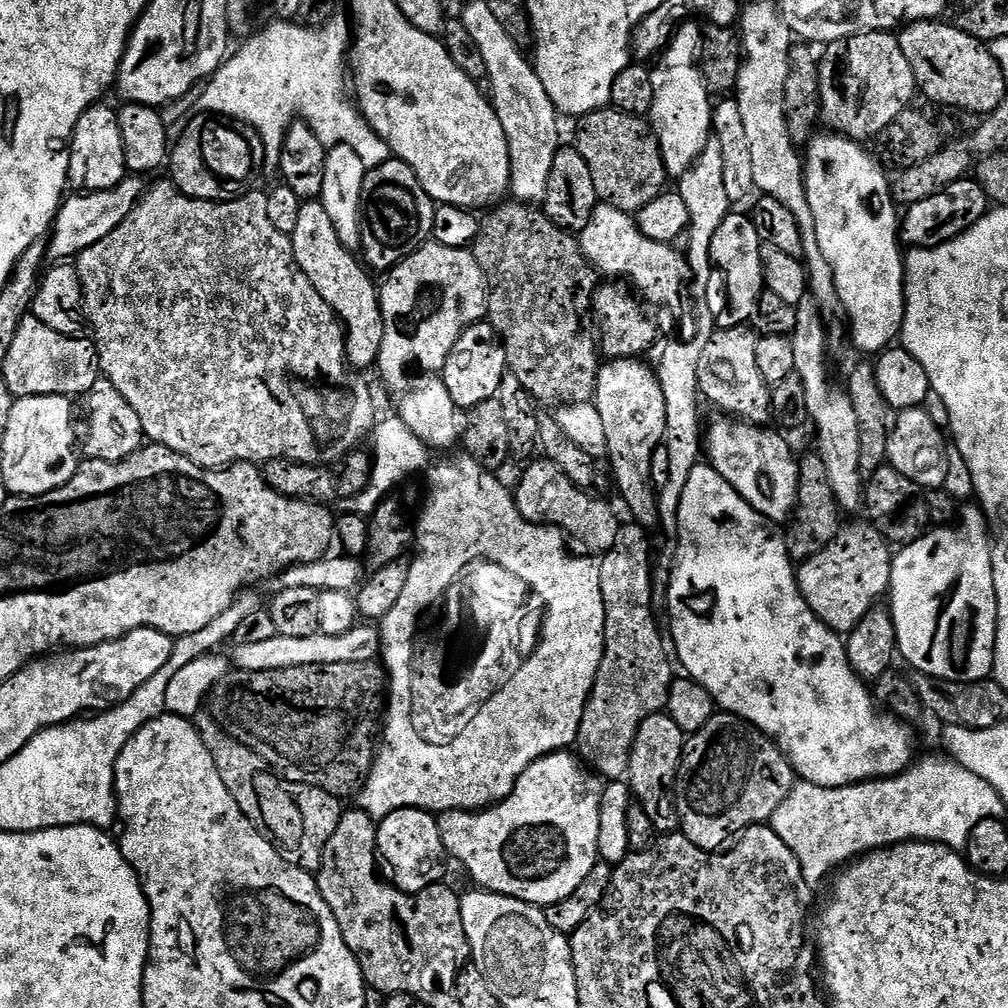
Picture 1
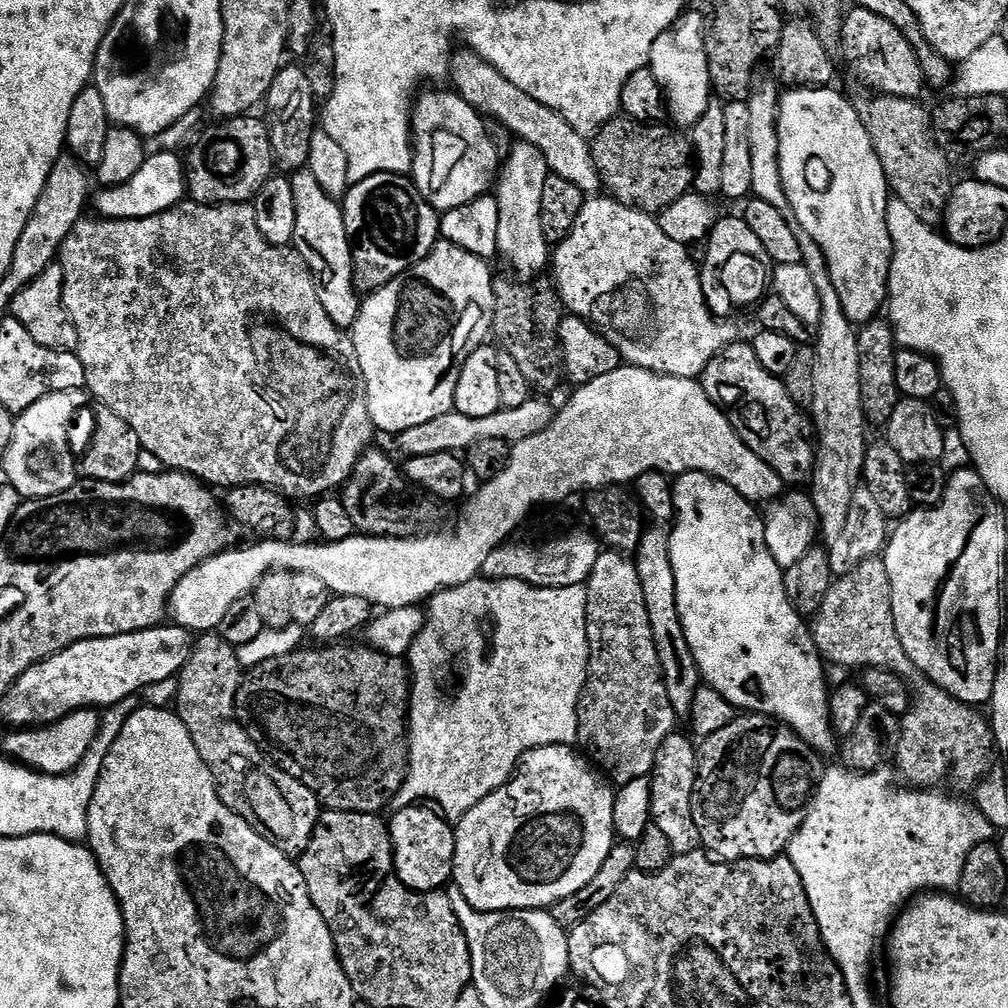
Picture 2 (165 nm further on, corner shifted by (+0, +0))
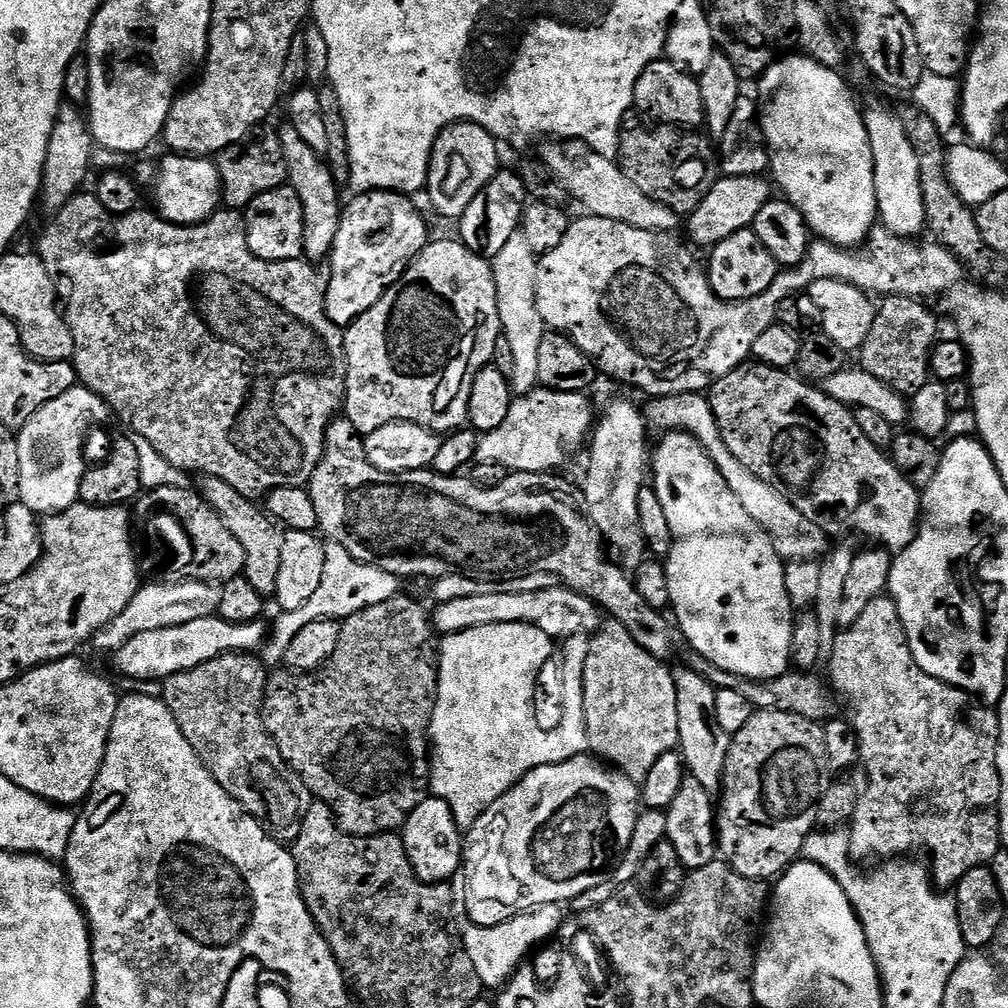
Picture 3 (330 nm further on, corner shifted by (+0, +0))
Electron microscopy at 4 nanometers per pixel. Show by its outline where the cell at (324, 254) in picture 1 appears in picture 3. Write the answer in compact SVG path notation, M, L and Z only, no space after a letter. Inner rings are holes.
M291 126L279 129L280 141L282 142L282 154L286 158L288 167L287 183L298 194L302 202L302 214L304 215L304 256L309 261L327 261L332 255L334 238L338 234L342 200L340 204L340 192L336 179L328 168L327 159L321 153L315 152L300 135L298 130Z

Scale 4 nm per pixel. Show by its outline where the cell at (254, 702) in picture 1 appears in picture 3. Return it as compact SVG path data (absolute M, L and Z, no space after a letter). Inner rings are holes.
M405 594L392 596L388 601L378 602L358 610L352 617L345 619L338 638L338 646L334 654L323 668L314 672L297 674L291 670L276 670L269 675L268 685L264 691L264 731L271 736L276 749L282 758L302 778L302 782L319 803L330 806L337 824L343 832L351 836L380 836L384 832L396 832L403 829L410 814L426 799L430 792L430 764L426 759L426 740L420 737L420 731L426 728L426 712L436 704L436 683L440 677L438 667L438 636L432 627L429 609L423 608L416 600L411 600Z

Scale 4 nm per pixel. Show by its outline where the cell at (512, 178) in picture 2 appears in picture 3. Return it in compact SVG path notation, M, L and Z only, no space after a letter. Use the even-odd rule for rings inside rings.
M524 236L510 238L502 250L491 259L495 282L495 297L498 298L498 314L505 345L512 358L512 372L509 371L509 384L513 395L524 396L539 385L538 351L546 331L546 325L538 314L536 306L536 261L532 248Z

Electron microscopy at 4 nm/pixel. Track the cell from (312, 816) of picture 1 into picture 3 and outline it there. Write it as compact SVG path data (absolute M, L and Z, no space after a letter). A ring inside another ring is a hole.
M227 652L218 658L210 658L210 662L202 662L202 666L194 666L190 670L167 676L162 682L162 699L170 714L174 714L186 742L190 742L190 746L196 751L208 773L218 782L218 786L222 786L222 790L226 790L230 798L234 798L255 817L261 815L261 800L268 811L268 831L274 839L288 846L298 838L302 822L306 818L306 810L310 810L314 797L299 774L284 761L271 736L264 731L262 709L269 675L269 669L255 655L247 652Z

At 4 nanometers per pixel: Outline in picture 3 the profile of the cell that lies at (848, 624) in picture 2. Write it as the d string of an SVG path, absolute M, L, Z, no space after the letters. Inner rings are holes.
M888 594L874 598L874 602L870 602L870 606L866 606L866 611L858 617L858 622L854 622L846 629L837 631L836 641L827 660L828 672L832 675L833 686L849 700L848 708L852 711L850 723L852 729L856 732L858 760L861 765L864 763L864 772L868 775L868 782L866 778L867 787L861 791L860 801L850 821L848 841L853 857L857 861L868 860L871 856L900 858L905 854L915 853L912 852L915 848L929 848L932 851L930 871L935 883L944 890L955 886L970 870L991 865L994 854L998 854L1002 850L1000 843L1000 775L996 765L996 751L1000 741L1000 717L996 706L988 701L984 693L979 692L974 697L976 708L970 709L964 716L964 711L968 708L968 700L970 701L969 693L963 692L952 684L942 682L920 669L908 645L908 635L902 626L898 606L892 601L891 595Z

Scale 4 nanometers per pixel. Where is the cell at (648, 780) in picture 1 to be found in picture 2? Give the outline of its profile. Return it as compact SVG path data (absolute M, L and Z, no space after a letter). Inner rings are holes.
M673 730L662 742L656 755L654 781L652 783L652 818L658 830L666 833L673 853L690 854L701 847L700 831L694 815L698 791L698 748L691 744L680 730Z

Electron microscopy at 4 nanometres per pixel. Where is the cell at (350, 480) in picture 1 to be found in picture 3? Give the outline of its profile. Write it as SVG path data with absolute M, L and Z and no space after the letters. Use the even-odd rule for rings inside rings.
M164 484L153 492L145 491L135 501L134 520L137 525L144 527L148 536L156 536L160 544L168 547L164 560L172 564L172 568L185 580L204 580L223 582L241 575L246 562L246 550L242 550L242 542L226 530L220 521L220 515L205 502L199 491L188 488L175 488L172 484ZM184 524L184 532L180 527ZM160 532L160 533L159 533ZM184 536L192 547L192 561L184 564Z

